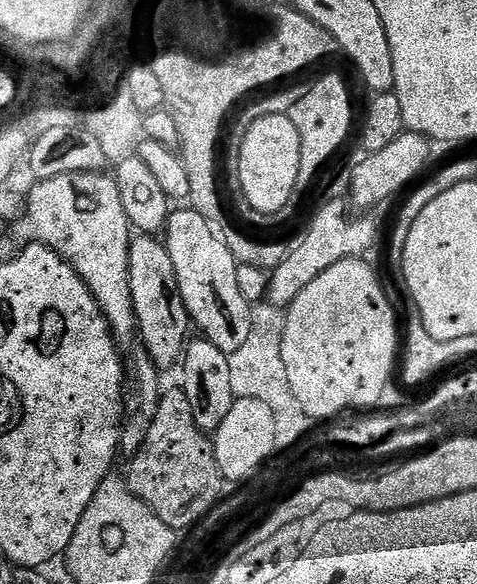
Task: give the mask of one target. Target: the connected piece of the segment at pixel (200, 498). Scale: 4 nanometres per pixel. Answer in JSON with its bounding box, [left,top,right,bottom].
[128,389,220,533]

